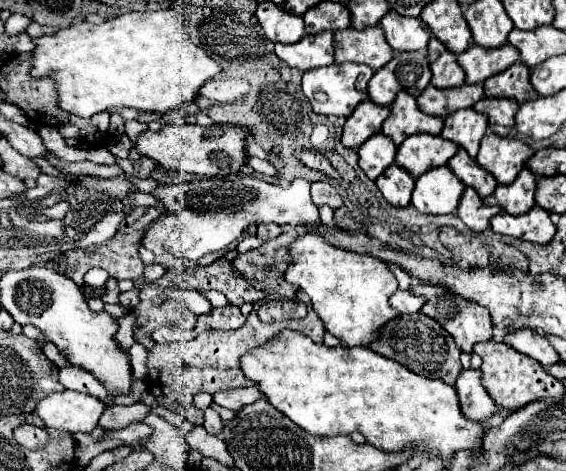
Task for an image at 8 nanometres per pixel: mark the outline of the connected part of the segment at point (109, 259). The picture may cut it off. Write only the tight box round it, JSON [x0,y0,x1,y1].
[52,207,160,287]

